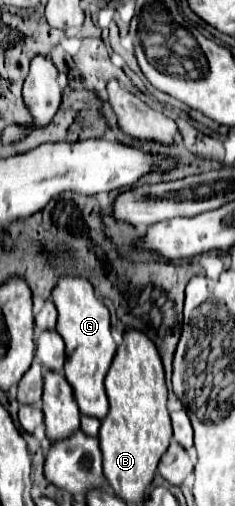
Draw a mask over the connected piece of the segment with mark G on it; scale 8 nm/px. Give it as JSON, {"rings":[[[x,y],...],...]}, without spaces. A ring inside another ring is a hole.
{"rings":[[[62,274],[52,290],[52,300],[58,308],[58,326],[66,342],[66,366],[64,374],[68,384],[74,388],[74,398],[78,408],[86,416],[104,420],[108,414],[108,398],[104,390],[104,378],[116,354],[116,344],[110,330],[110,312],[98,300],[90,280],[78,274]]]}

